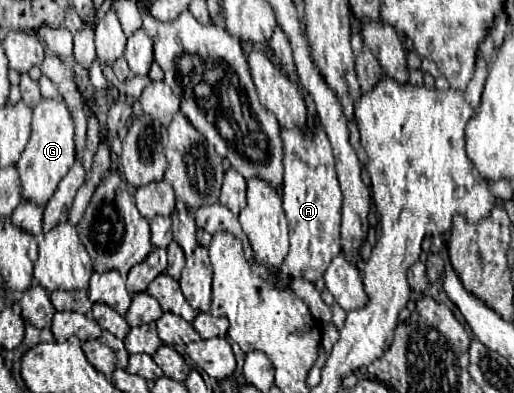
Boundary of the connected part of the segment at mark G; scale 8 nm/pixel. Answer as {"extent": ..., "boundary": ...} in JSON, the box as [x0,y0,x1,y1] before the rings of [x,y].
{"extent":[17,98,75,206],"boundary":[[[61,98],[41,100],[33,110],[31,138],[25,146],[25,152],[17,160],[17,172],[21,180],[21,196],[37,206],[45,206],[53,196],[59,180],[75,162],[75,142],[73,142],[73,118],[67,104]]]}

